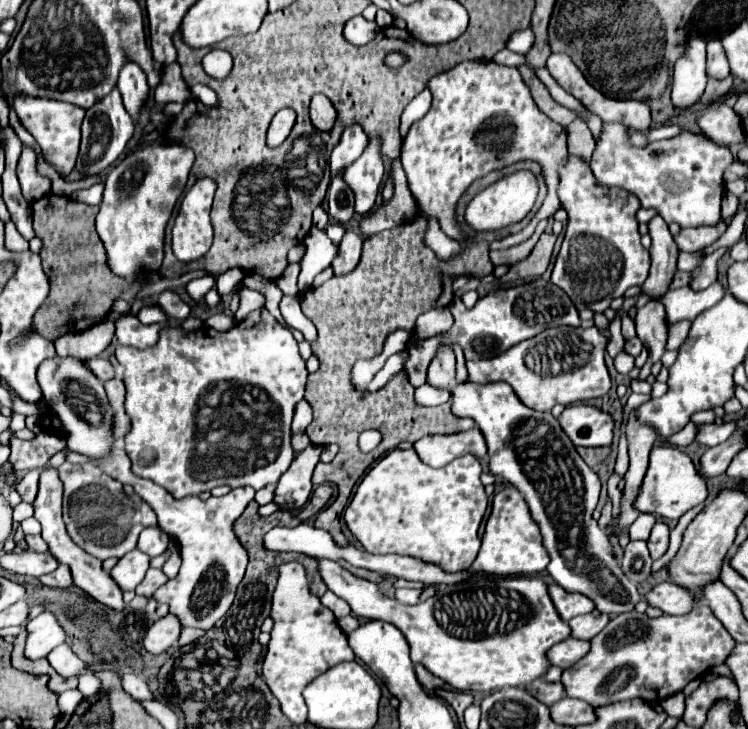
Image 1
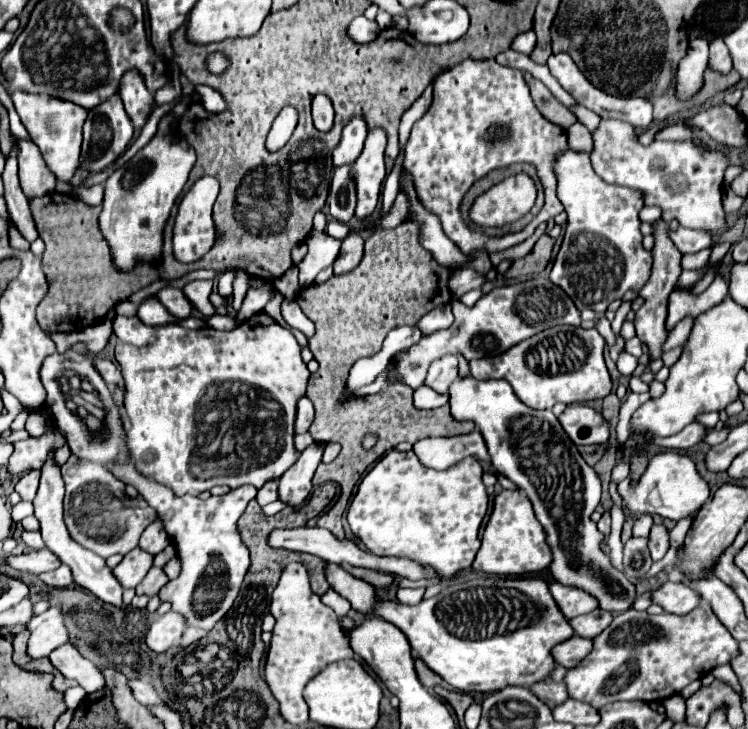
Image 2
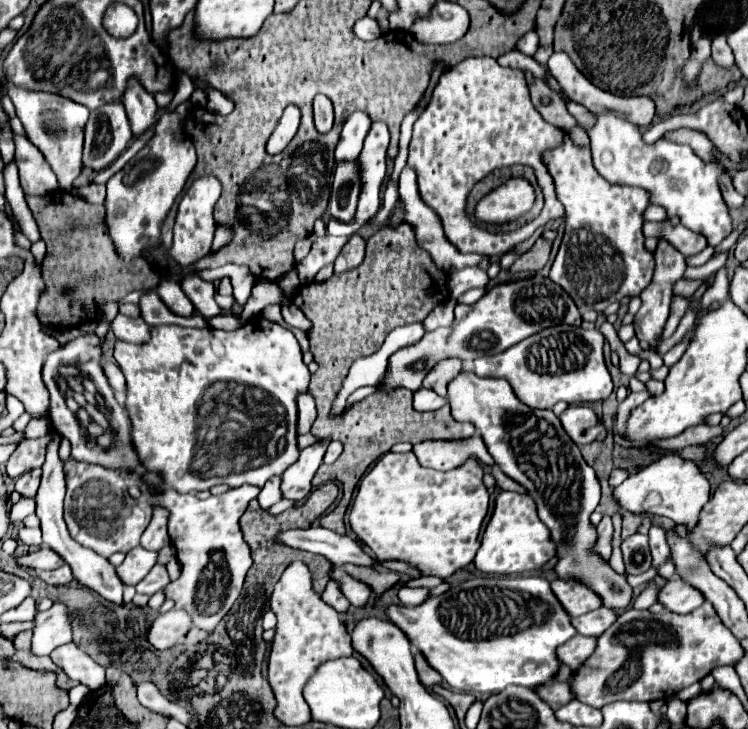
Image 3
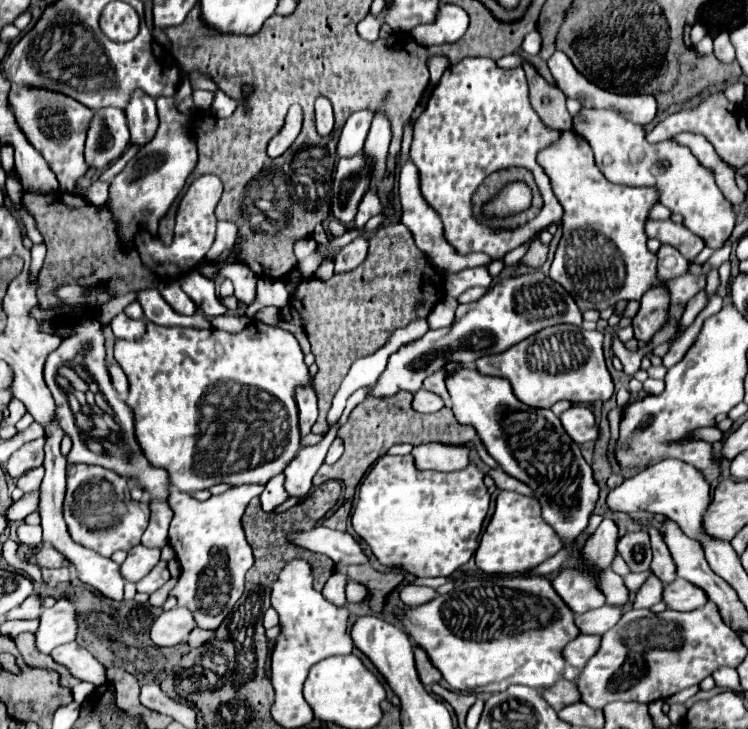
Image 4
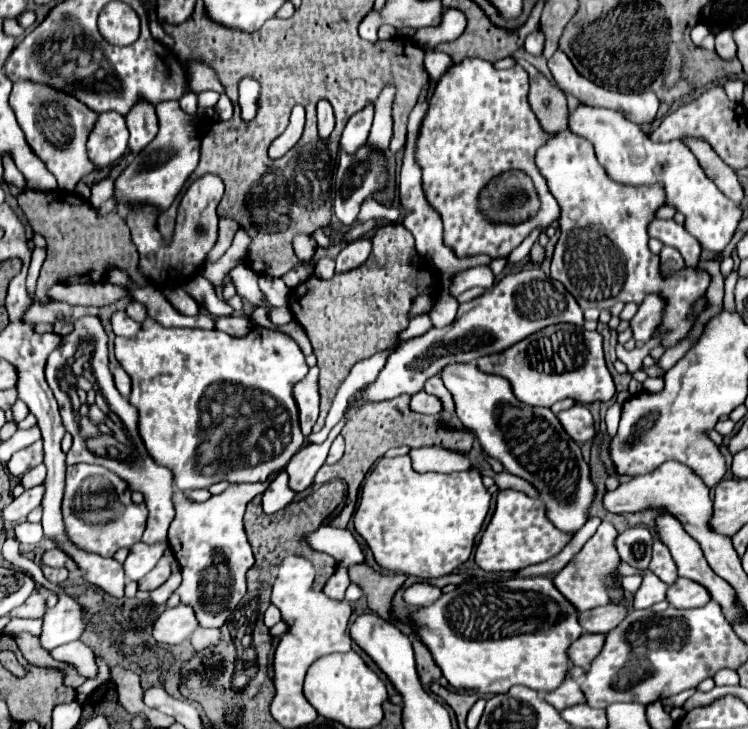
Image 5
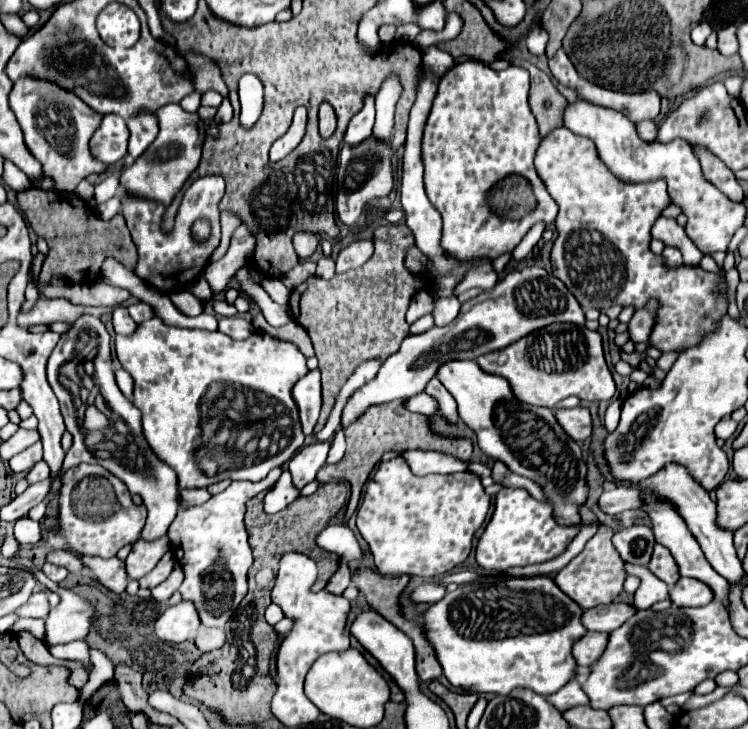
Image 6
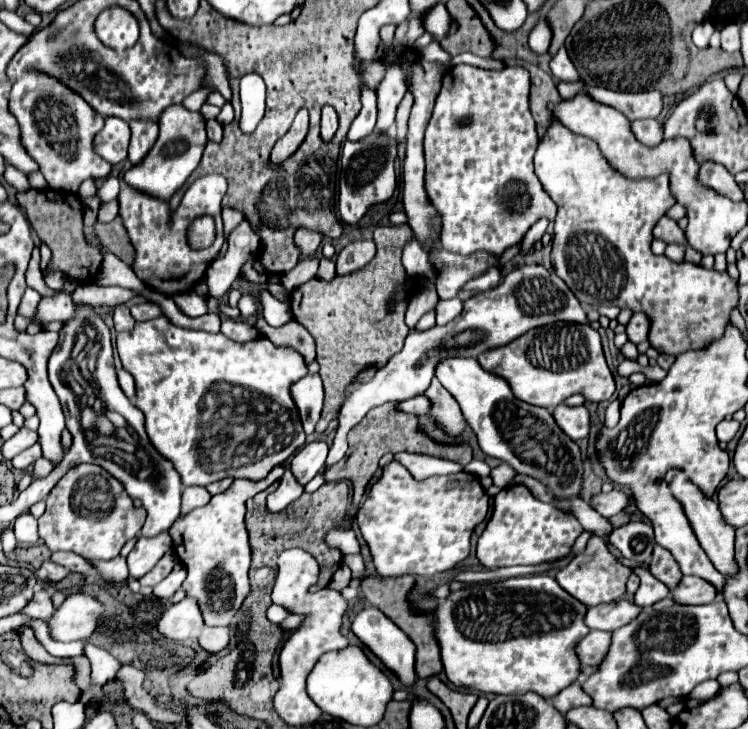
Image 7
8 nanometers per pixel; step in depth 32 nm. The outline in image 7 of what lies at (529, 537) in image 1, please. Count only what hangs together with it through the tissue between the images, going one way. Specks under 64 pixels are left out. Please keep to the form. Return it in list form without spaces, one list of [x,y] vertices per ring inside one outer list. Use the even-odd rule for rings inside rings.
[[[506,486],[494,496],[494,512],[482,536],[478,538],[478,562],[492,568],[506,568],[516,564],[542,564],[562,558],[570,552],[574,540],[584,528],[572,516],[564,516],[556,506],[536,500],[524,486]]]

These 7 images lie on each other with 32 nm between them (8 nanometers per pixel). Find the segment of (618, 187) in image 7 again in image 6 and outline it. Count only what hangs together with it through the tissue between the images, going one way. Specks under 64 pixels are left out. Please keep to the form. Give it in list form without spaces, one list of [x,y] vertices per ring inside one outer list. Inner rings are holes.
[[[558,128],[550,132],[536,152],[536,170],[540,172],[550,196],[560,206],[556,228],[558,238],[552,248],[552,274],[564,282],[564,286],[574,294],[582,308],[610,308],[612,304],[632,304],[642,308],[648,298],[660,300],[658,320],[652,330],[652,344],[660,350],[682,350],[696,346],[708,332],[712,332],[714,322],[726,314],[726,284],[724,276],[718,278],[712,272],[702,270],[700,266],[680,266],[680,268],[666,268],[662,264],[662,256],[650,252],[650,226],[660,216],[660,212],[670,204],[664,180],[654,184],[626,184],[616,180],[608,168],[598,158],[596,146],[592,140],[576,136],[568,128]],[[578,230],[578,232],[576,232]],[[584,232],[598,232],[598,234],[584,234]],[[720,288],[722,296],[716,298],[714,290]]]

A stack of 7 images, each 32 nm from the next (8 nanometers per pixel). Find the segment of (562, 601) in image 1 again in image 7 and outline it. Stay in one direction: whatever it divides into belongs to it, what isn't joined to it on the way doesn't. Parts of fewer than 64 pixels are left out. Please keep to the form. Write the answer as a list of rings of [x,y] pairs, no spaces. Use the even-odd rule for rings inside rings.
[[[592,536],[586,544],[586,550],[570,560],[568,566],[560,568],[556,574],[556,582],[564,588],[570,596],[574,596],[584,606],[596,606],[602,602],[614,602],[626,592],[626,580],[630,576],[630,568],[626,568],[612,552],[608,536]]]

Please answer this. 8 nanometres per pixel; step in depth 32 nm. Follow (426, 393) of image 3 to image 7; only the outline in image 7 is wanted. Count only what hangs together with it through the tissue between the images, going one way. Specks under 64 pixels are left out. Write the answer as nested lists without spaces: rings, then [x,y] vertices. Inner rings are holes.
[[[418,394],[418,396],[410,398],[410,400],[400,402],[398,408],[402,408],[404,412],[410,412],[410,414],[418,414],[418,416],[422,416],[422,414],[428,414],[428,412],[430,412],[432,402],[430,402],[430,398],[426,398],[424,394]]]

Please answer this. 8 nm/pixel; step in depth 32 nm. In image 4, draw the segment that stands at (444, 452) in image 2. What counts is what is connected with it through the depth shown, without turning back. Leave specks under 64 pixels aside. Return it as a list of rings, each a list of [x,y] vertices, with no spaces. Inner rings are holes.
[[[480,440],[472,442],[472,444],[460,444],[460,446],[452,446],[452,444],[438,444],[438,442],[430,442],[430,444],[420,444],[412,450],[412,456],[418,464],[418,468],[422,470],[438,470],[438,472],[452,472],[452,470],[460,470],[464,468],[464,464],[468,464],[468,454],[470,450],[478,450],[478,456],[482,458],[482,462],[486,462],[490,468],[496,468],[498,464],[490,458],[490,454],[484,450],[484,444]]]

